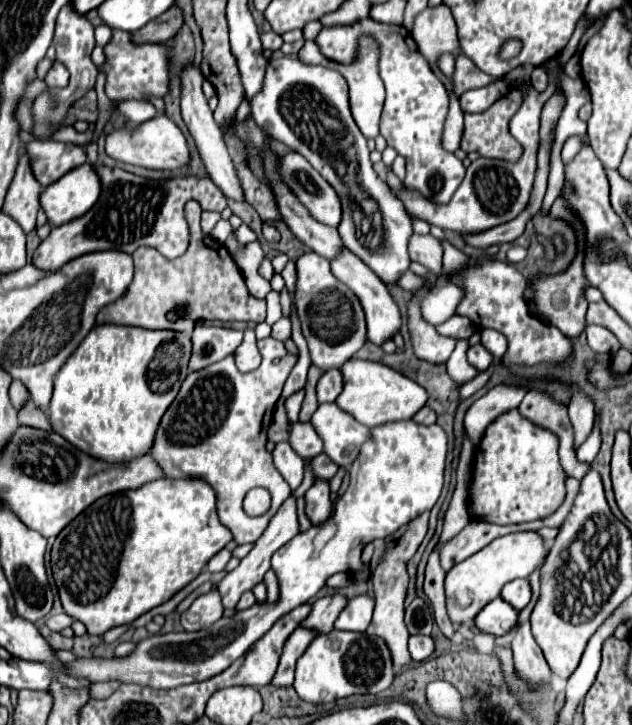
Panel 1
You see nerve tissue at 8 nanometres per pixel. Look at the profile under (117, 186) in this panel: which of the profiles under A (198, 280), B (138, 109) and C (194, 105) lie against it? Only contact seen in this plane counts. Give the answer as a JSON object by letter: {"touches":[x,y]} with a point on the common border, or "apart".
{"A":{"touches":[188,233]},"B":"apart","C":{"touches":[218,188]}}

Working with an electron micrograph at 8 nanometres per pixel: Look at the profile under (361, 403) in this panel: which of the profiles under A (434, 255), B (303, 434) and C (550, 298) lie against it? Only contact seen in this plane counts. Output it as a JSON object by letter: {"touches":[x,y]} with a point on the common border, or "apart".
{"A":"apart","B":"apart","C":"apart"}

